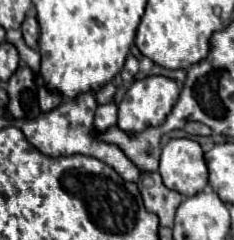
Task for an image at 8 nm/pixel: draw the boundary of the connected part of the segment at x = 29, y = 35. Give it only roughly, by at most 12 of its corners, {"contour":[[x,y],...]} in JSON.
{"contour":[[26,17],[22,37],[28,47],[38,49],[40,27],[36,17]]}

